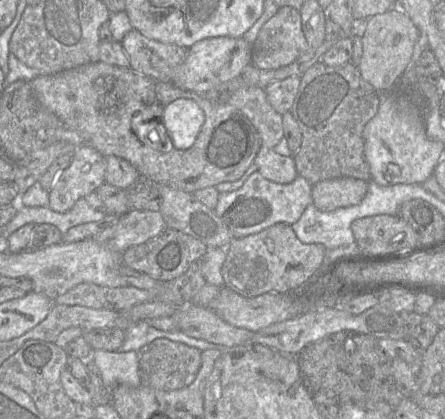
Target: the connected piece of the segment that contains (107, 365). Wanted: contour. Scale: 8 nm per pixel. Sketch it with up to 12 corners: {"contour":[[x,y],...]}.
{"contour":[[94,350],[104,385],[141,386],[138,353]]}

